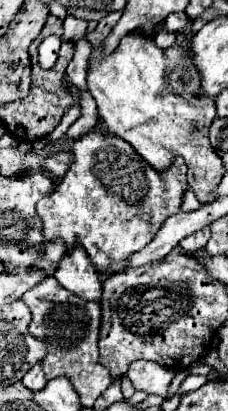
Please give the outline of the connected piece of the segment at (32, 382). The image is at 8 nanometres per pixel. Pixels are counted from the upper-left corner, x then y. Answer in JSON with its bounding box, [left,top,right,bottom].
[22,362,46,390]

